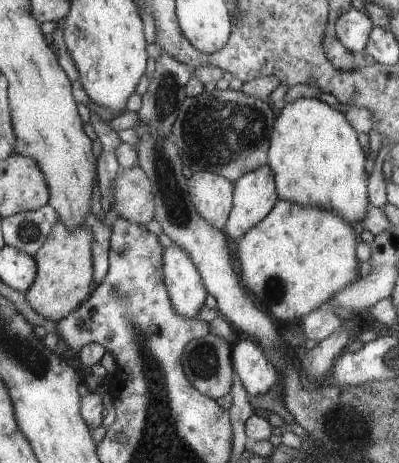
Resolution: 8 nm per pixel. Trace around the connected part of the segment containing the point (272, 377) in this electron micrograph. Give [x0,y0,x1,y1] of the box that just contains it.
[231,335,278,396]

